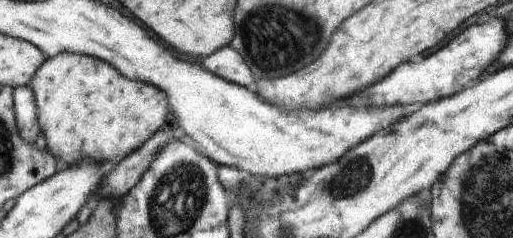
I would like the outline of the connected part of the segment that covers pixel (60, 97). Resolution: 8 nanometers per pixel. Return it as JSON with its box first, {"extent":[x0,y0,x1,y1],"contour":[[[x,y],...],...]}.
{"extent":[30,52,170,167],"contour":[[[63,52],[46,58],[35,72],[30,86],[35,94],[42,142],[60,166],[73,167],[86,159],[98,162],[101,167],[116,165],[151,139],[168,121],[170,105],[161,89],[141,80],[127,79],[109,63],[88,55]]]}

